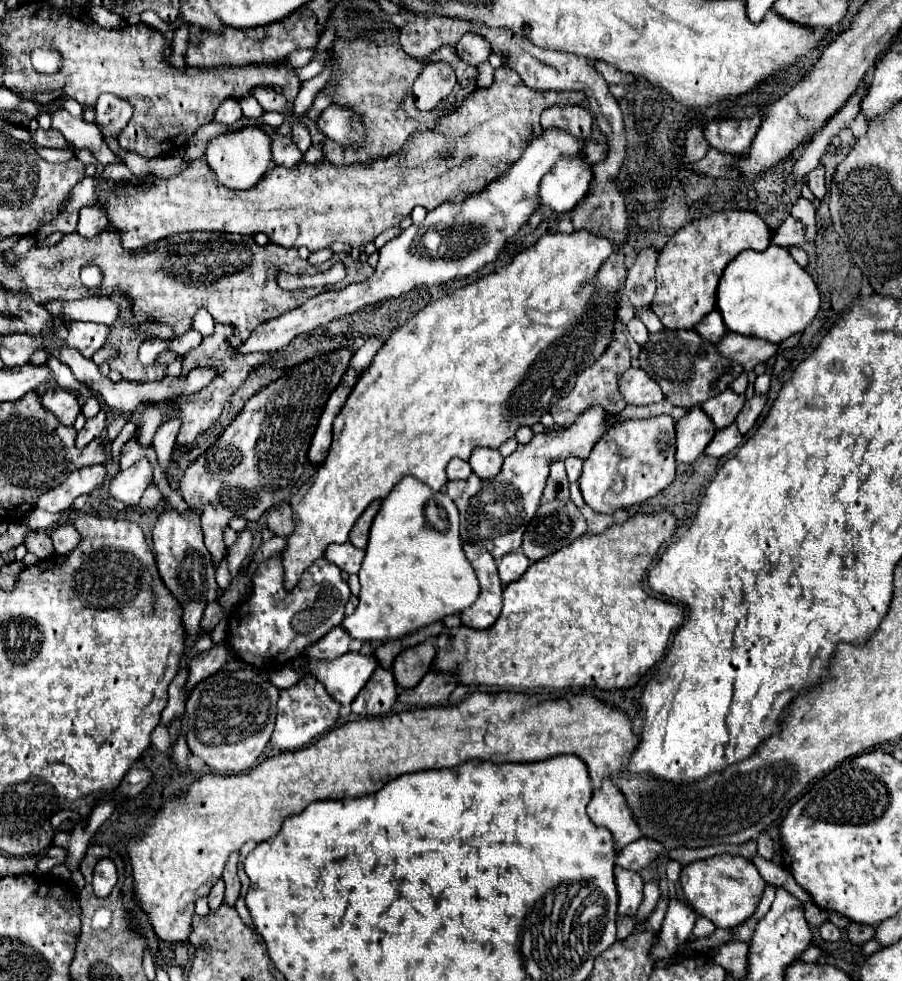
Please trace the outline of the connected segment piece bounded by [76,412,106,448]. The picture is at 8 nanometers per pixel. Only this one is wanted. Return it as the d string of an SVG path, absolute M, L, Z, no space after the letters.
M100 412L96 418L86 420L84 428L76 436L76 448L86 448L94 438L98 438L106 428L106 414Z

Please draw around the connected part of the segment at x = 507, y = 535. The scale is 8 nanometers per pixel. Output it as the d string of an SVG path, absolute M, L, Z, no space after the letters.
M588 408L586 412L582 412L582 416L578 416L578 420L570 428L536 434L528 444L518 446L514 454L504 458L504 466L500 474L496 474L494 478L480 478L472 474L464 482L448 482L442 488L442 492L448 494L460 510L462 540L484 546L496 562L504 554L520 548L522 534L530 518L536 514L536 508L540 506L550 464L554 460L566 460L568 456L578 456L582 460L588 458L592 446L606 434L606 430L612 428L612 424L608 424L610 420L612 414L604 408Z

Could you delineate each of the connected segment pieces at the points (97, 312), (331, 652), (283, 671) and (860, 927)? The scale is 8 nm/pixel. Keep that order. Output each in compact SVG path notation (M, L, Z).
M82 298L82 300L50 300L42 304L52 316L68 316L70 320L88 320L114 324L120 312L120 306L106 298Z
M342 626L330 630L322 640L318 640L316 644L312 644L304 654L308 658L338 658L346 652L358 652L362 648L362 640L354 640L352 636L346 636L346 632L342 632Z
M282 666L270 674L270 682L276 688L292 686L292 684L296 684L296 680L302 680L302 674L296 674L296 670L292 666Z
M850 924L846 928L846 936L852 944L864 944L874 936L874 928L864 926L864 924Z

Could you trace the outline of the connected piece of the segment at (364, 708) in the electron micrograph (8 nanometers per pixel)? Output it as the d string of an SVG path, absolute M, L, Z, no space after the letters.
M376 668L372 678L360 690L358 698L352 702L352 712L362 716L384 716L396 702L398 690L392 672Z

